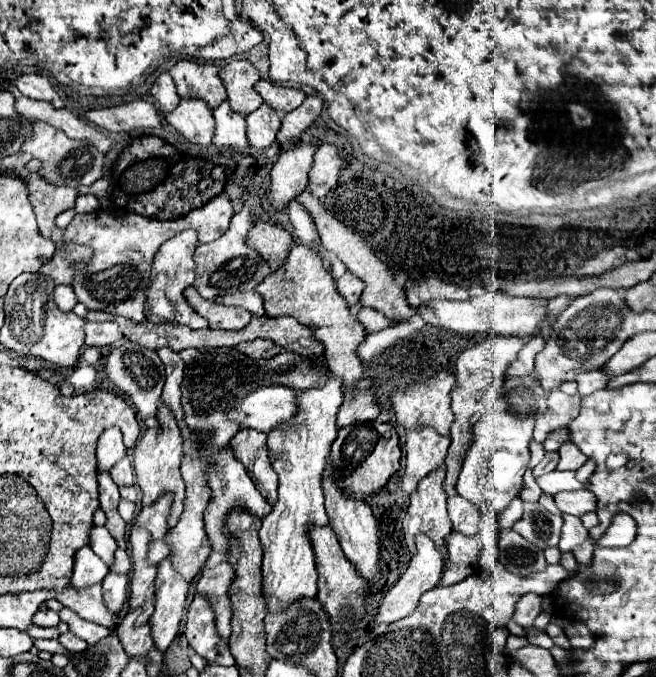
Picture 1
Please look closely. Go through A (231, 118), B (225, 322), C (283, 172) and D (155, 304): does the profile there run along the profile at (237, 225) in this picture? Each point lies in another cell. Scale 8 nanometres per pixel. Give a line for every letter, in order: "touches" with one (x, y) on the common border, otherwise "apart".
A: apart
B: touches (201, 295)
C: apart
D: touches (194, 264)

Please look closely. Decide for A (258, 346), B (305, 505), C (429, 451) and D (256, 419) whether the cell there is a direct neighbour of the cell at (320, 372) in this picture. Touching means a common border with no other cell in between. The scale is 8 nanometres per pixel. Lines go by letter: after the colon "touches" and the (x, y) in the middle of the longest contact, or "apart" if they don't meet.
A: touches (253, 357)
B: touches (315, 386)
C: apart
D: touches (251, 392)

